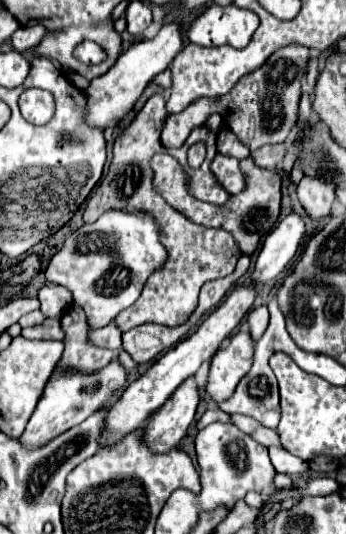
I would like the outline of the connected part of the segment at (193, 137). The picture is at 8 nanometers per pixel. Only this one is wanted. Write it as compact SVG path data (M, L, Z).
M156 92L144 104L144 108L136 114L132 124L126 130L122 130L122 134L116 138L110 170L108 170L106 178L102 182L98 182L98 186L94 188L94 192L86 204L86 210L84 210L84 222L94 222L94 220L98 220L98 216L102 216L102 212L106 212L110 208L118 208L118 210L130 210L130 212L146 210L162 224L162 244L166 244L166 250L168 250L166 268L162 268L162 272L156 272L154 276L150 276L140 298L116 318L122 332L126 332L134 326L146 324L146 322L156 322L156 324L164 324L164 326L178 326L178 324L186 322L190 312L194 312L194 308L198 304L198 292L200 292L202 284L206 280L214 280L214 278L232 274L238 258L242 256L240 248L236 246L236 242L228 230L206 228L206 226L194 224L184 214L174 210L154 190L152 176L148 176L148 166L150 166L152 156L158 152L172 154L180 160L180 164L186 170L190 170L188 162L186 162L186 152L192 144L202 140L208 144L208 154L206 154L206 160L202 162L202 166L196 168L196 186L190 186L190 190L198 200L216 200L218 206L226 204L230 198L230 194L220 186L218 178L212 176L212 170L210 170L210 164L218 152L216 134L208 126L198 126L192 130L192 134L188 136L186 144L180 150L168 150L160 144L160 132L164 128L166 118L168 118L166 98L162 96L162 92Z

